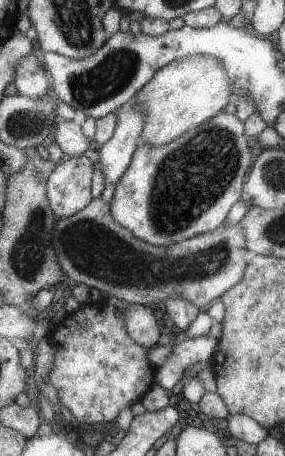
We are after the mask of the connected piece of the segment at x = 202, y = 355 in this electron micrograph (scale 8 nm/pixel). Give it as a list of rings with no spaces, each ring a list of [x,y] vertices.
[[[208,335],[178,341],[168,360],[160,368],[156,368],[156,383],[171,393],[174,385],[183,381],[188,367],[198,361],[208,361],[214,356],[219,349],[218,343],[218,340],[211,339]]]

